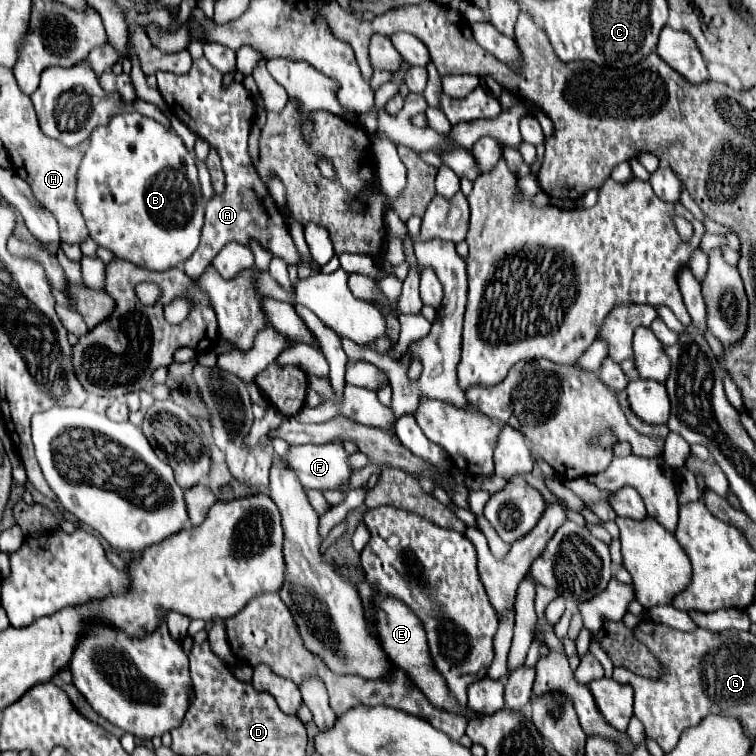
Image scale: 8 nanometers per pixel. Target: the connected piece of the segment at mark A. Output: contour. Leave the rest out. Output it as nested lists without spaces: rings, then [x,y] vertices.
[[[201,57],[193,61],[193,67],[187,75],[173,75],[173,73],[157,73],[157,89],[163,95],[165,103],[175,109],[175,115],[201,139],[211,143],[219,151],[221,165],[225,171],[225,191],[221,195],[215,195],[209,199],[205,207],[205,225],[201,233],[201,243],[193,257],[185,261],[185,275],[189,279],[199,279],[203,275],[205,267],[213,257],[221,251],[225,243],[237,241],[243,245],[257,243],[261,245],[271,257],[283,259],[287,265],[299,267],[301,253],[297,251],[293,237],[289,235],[289,227],[271,199],[267,185],[257,175],[255,165],[251,163],[251,157],[247,153],[247,135],[251,129],[251,123],[255,121],[255,105],[251,95],[241,83],[231,83],[229,87],[223,87],[223,75],[211,67],[211,63]]]

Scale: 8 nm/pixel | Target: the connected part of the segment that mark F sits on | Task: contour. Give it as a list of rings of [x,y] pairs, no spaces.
[[[341,441],[327,445],[291,445],[281,463],[295,471],[305,489],[339,489],[351,475]]]

